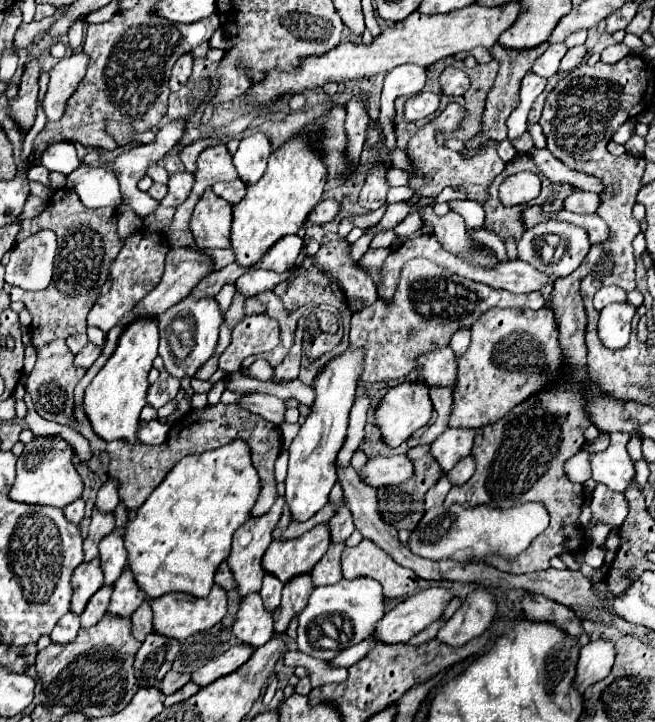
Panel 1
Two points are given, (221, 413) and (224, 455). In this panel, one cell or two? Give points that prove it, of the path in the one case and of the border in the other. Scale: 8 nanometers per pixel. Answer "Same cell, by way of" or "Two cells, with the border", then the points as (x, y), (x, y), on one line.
Two cells, with the border (197, 454), (214, 450), (219, 448), (219, 446), (230, 444), (233, 440), (241, 439), (245, 440), (251, 449), (252, 460)

